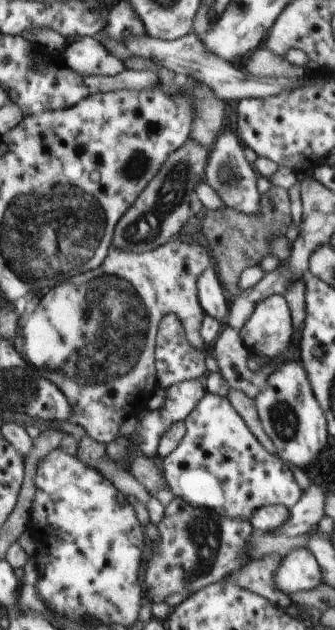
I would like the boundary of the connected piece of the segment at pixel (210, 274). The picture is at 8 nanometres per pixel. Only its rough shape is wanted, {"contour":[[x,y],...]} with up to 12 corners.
{"contour":[[213,267],[196,281],[204,315],[224,322],[228,303]]}

